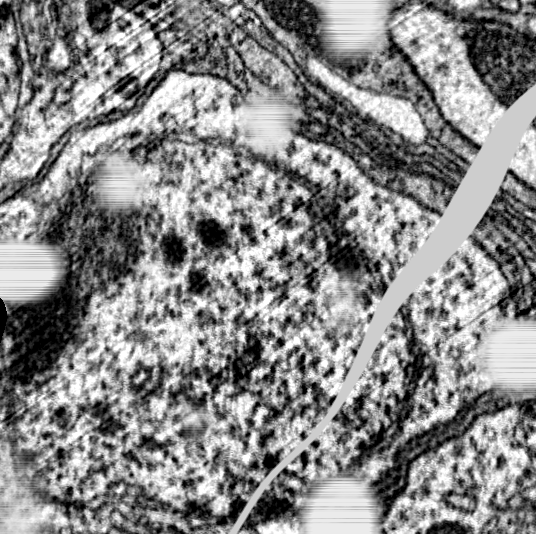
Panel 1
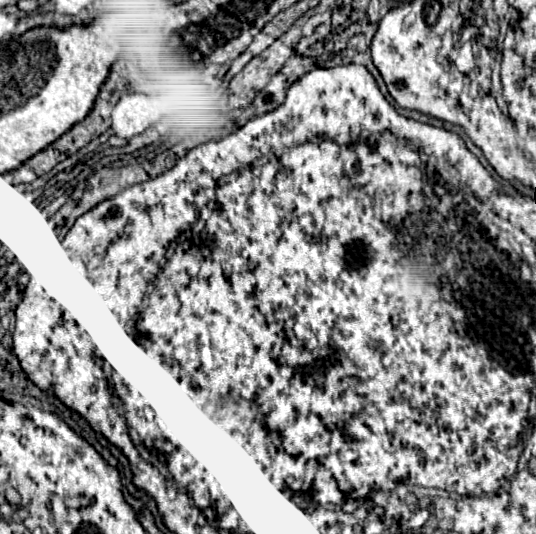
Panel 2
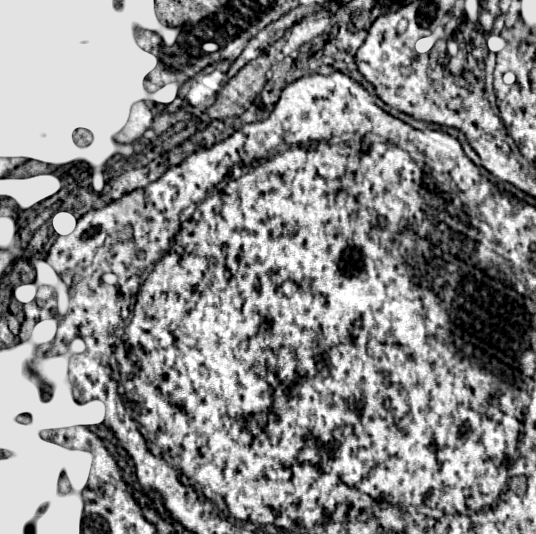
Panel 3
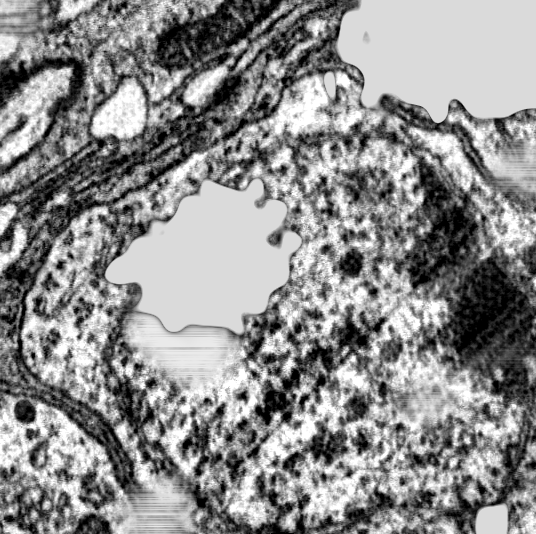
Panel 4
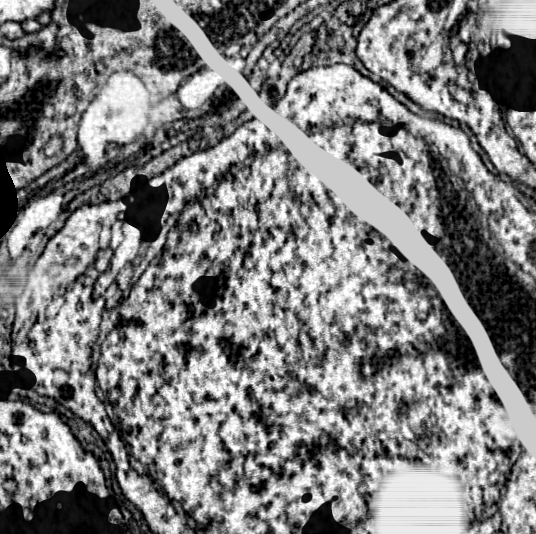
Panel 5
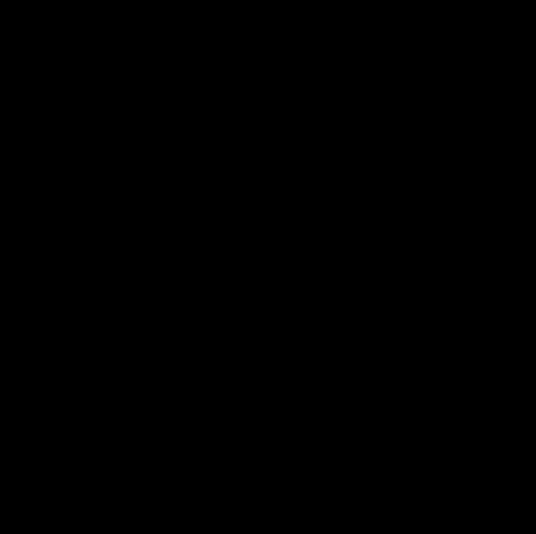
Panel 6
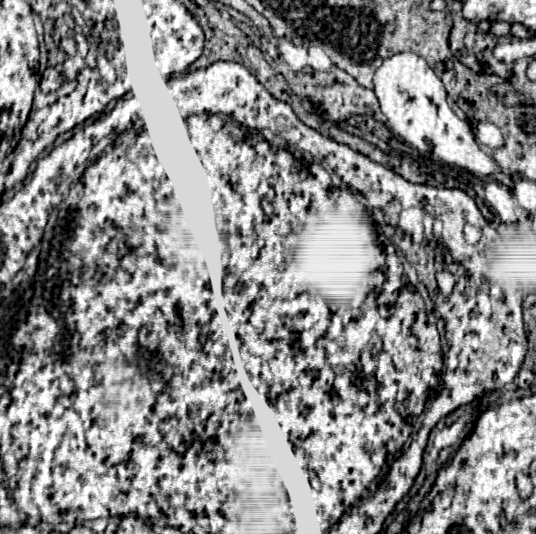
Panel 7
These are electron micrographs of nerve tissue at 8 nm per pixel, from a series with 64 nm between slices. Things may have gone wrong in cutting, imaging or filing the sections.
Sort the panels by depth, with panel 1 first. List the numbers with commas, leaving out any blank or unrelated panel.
1, 2, 3, 4, 5, 7

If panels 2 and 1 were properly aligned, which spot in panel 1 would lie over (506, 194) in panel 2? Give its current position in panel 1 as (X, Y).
(28, 195)

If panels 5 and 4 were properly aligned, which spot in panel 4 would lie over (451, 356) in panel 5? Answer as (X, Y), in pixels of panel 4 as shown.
(457, 350)

